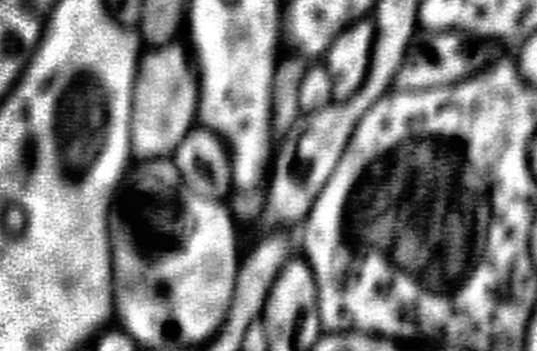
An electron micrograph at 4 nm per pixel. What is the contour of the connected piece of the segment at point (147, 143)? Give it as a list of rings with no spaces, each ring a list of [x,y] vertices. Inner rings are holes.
[[[169,45],[147,52],[149,55],[139,60],[138,74],[136,77],[136,90],[134,92],[134,122],[132,124],[132,145],[135,154],[141,155],[140,159],[163,160],[165,157],[176,153],[183,141],[193,130],[193,121],[198,115],[198,79],[188,68],[188,59],[176,48]]]

